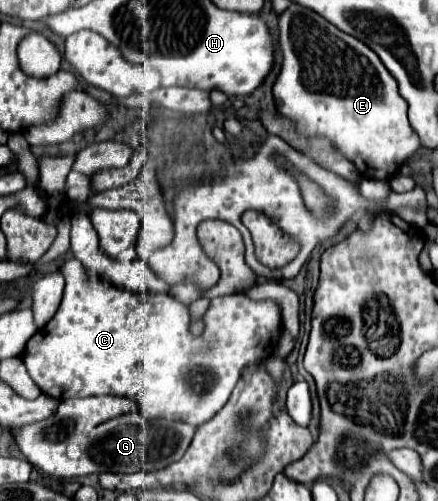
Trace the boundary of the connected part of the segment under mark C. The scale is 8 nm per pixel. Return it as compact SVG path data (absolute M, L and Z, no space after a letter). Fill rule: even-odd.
M79 259L65 261L61 273L65 275L67 285L59 311L29 339L21 357L39 389L55 399L123 395L135 399L145 417L169 417L201 425L227 403L247 365L271 357L283 333L281 307L275 301L253 301L245 293L215 297L203 315L203 333L193 335L189 331L191 315L188 307L169 293L123 291L109 281L101 281L101 277L93 277Z

